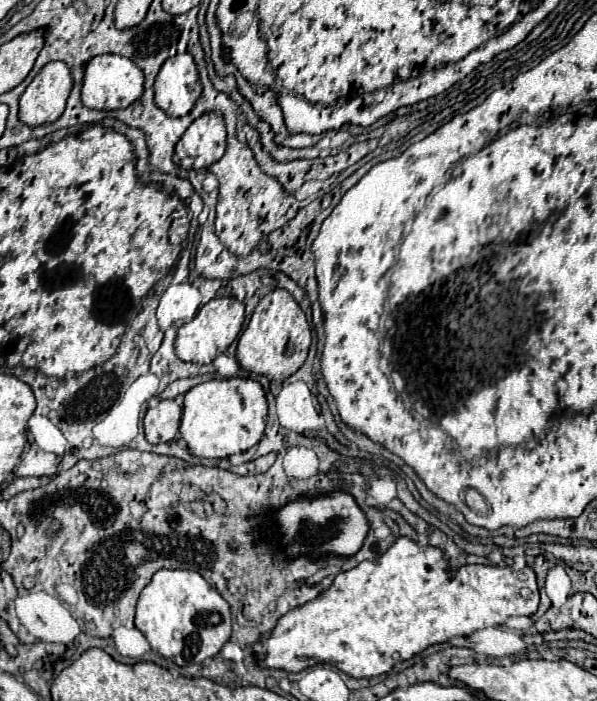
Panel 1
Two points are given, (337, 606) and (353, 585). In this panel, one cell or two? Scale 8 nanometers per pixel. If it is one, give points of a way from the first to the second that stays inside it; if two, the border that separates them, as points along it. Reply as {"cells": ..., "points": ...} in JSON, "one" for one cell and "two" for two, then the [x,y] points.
{"cells":"one","points":[[341,601]]}

